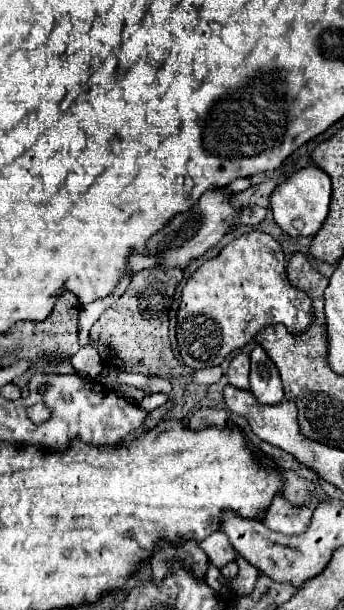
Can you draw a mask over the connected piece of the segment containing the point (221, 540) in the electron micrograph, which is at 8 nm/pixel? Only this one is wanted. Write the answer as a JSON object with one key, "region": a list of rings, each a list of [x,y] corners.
{"region":[[[216,531],[216,533],[212,533],[210,537],[206,537],[206,539],[200,543],[200,549],[204,549],[204,553],[208,555],[210,563],[212,563],[216,569],[226,567],[230,561],[236,561],[236,557],[238,557],[236,549],[230,545],[228,537],[226,537],[222,531]]]}

